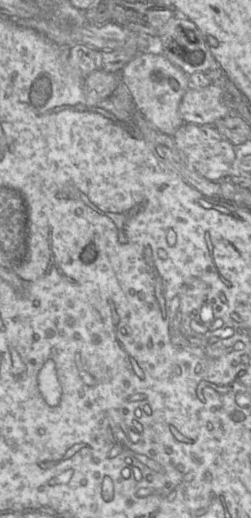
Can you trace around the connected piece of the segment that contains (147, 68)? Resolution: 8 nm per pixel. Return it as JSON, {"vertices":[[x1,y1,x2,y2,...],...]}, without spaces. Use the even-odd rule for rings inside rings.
{"vertices":[[155,42,150,52,136,55,123,67,120,79,144,117,158,130,173,137,184,124,178,109,183,95,189,89,188,75,162,55]]}

